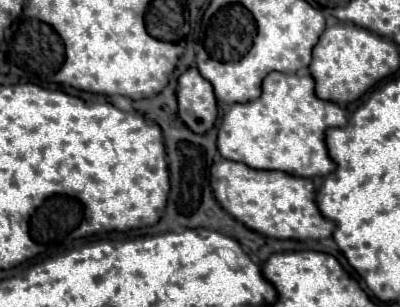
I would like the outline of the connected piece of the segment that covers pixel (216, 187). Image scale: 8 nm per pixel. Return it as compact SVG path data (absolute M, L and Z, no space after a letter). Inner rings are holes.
M222 159L210 167L210 187L216 201L234 219L248 229L272 239L326 239L334 231L334 223L324 219L314 203L312 179L286 175L282 171L256 171L244 163Z

